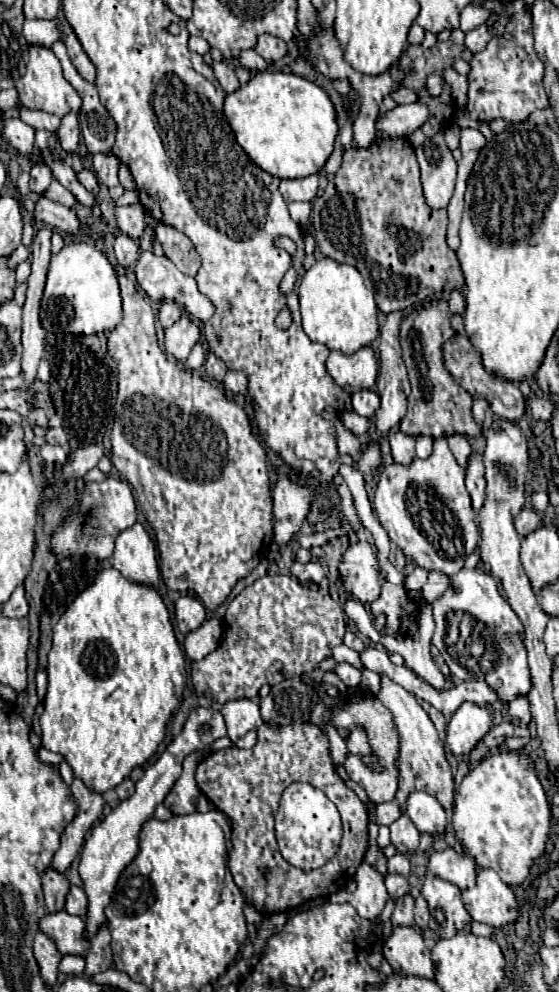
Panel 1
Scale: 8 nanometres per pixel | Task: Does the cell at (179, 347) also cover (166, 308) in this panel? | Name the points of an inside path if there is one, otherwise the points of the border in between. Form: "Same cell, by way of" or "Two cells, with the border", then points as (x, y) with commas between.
Two cells, with the border (163, 331), (165, 331), (168, 327), (171, 327), (176, 321), (178, 321), (178, 319), (180, 319), (180, 317), (183, 315), (184, 311)

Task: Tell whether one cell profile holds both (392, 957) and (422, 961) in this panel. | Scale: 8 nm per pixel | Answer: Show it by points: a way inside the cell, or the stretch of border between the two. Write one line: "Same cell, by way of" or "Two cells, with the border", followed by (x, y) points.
Same cell, by way of (403, 961), (412, 968)

